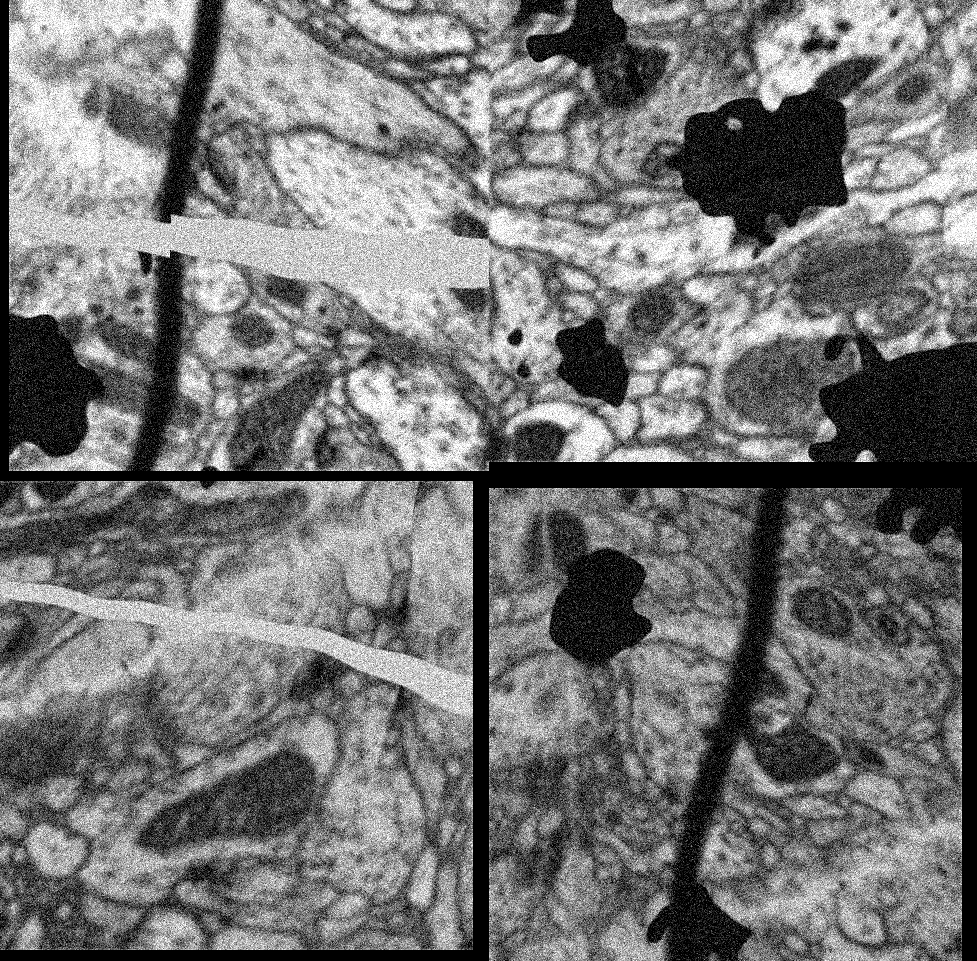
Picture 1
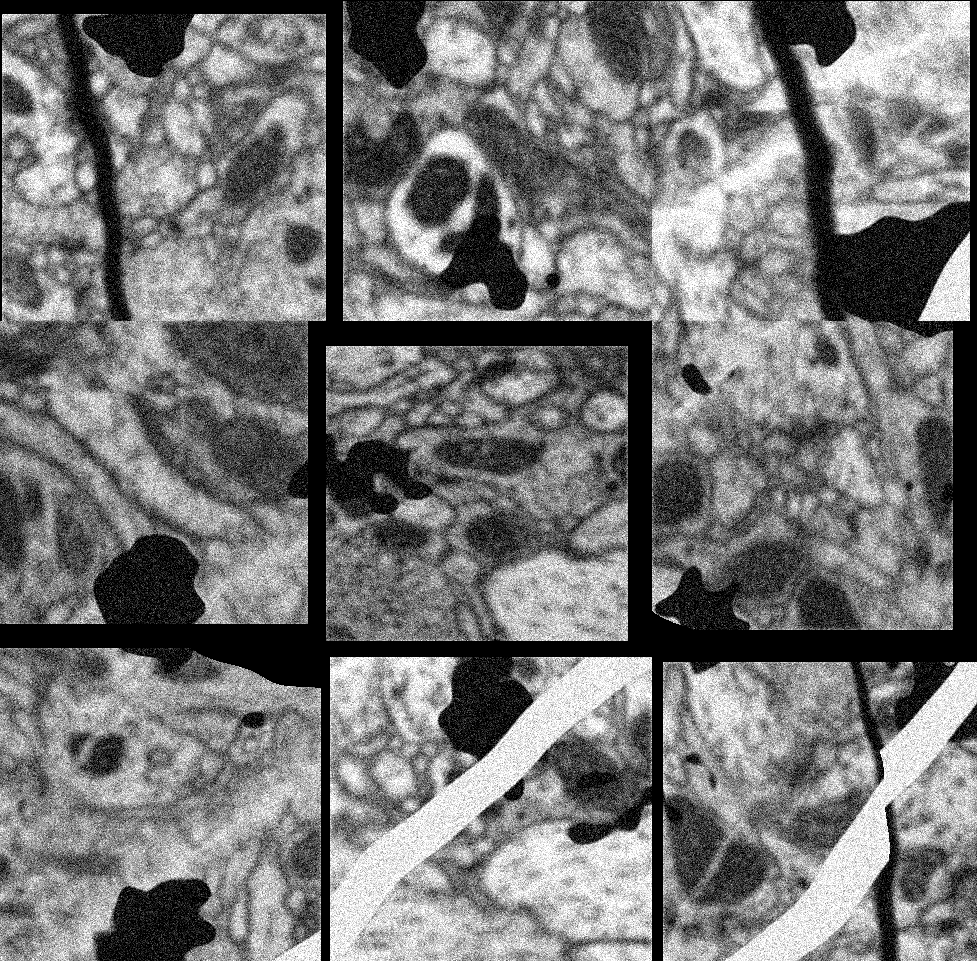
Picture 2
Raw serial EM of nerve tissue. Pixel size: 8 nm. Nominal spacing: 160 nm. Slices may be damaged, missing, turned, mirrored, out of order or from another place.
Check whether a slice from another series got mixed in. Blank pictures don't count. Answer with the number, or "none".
none

